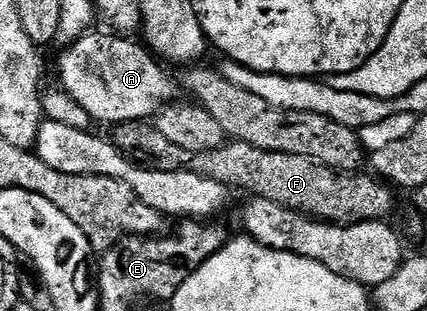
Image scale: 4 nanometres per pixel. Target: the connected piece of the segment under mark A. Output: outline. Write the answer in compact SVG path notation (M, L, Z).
M91 31L86 36L75 41L73 45L63 48L62 58L58 61L58 77L62 80L61 88L68 94L68 96L76 103L80 103L80 107L84 107L84 111L88 111L88 115L95 122L98 121L110 121L109 123L117 123L120 121L145 121L153 118L157 114L159 109L163 109L168 104L171 104L175 100L174 97L174 85L176 89L176 81L169 77L164 70L161 69L163 66L160 64L159 58L155 57L150 52L149 48L145 44L139 43L137 45L134 39L131 39L126 35L115 35L113 32L105 31L106 33L98 33L99 31Z

